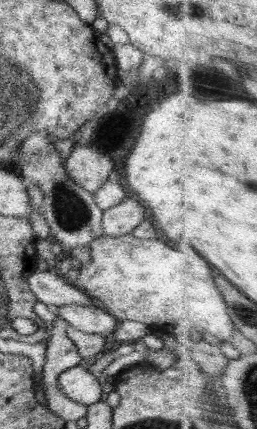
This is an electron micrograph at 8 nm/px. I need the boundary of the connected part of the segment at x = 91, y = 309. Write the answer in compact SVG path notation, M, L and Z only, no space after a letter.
M71 304L52 308L56 315L62 317L69 325L88 334L107 336L114 332L117 325L117 320L98 305Z

